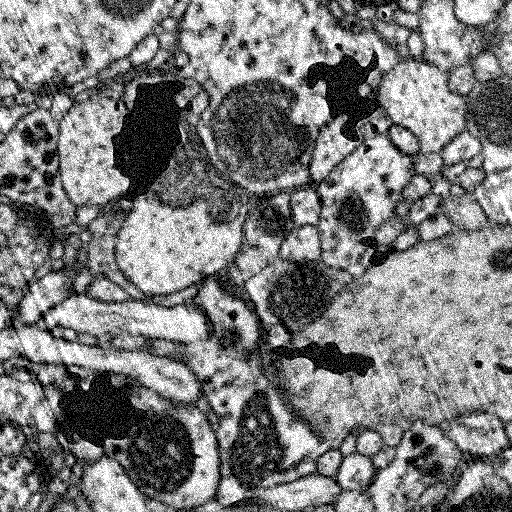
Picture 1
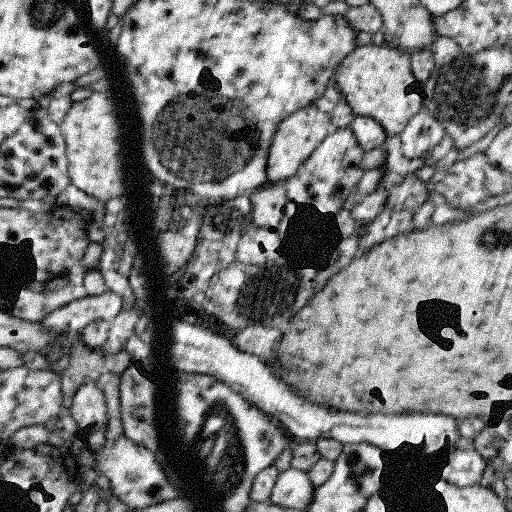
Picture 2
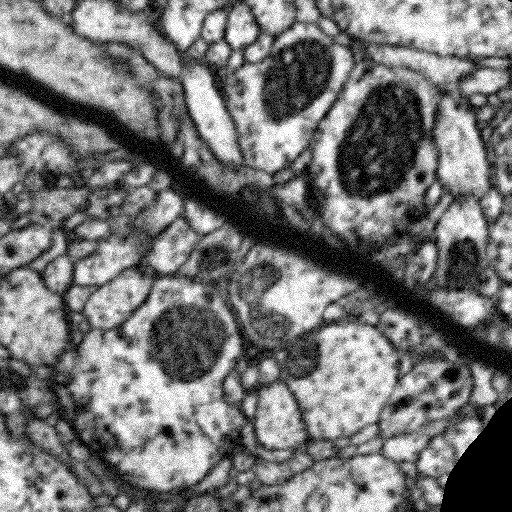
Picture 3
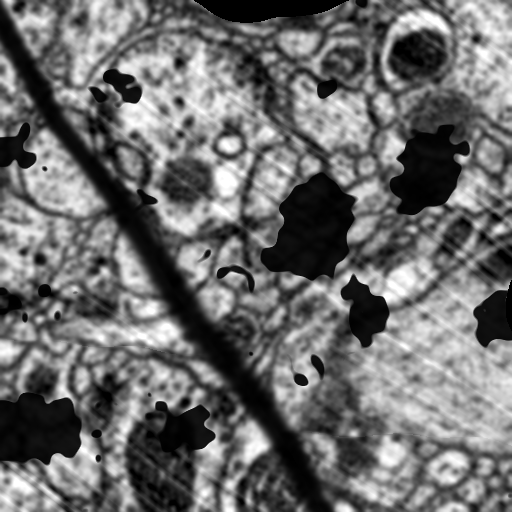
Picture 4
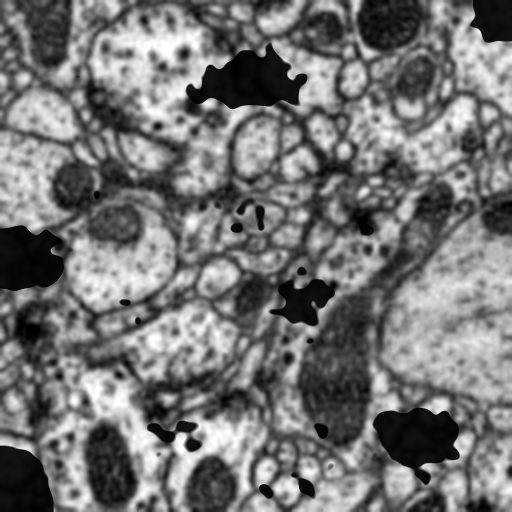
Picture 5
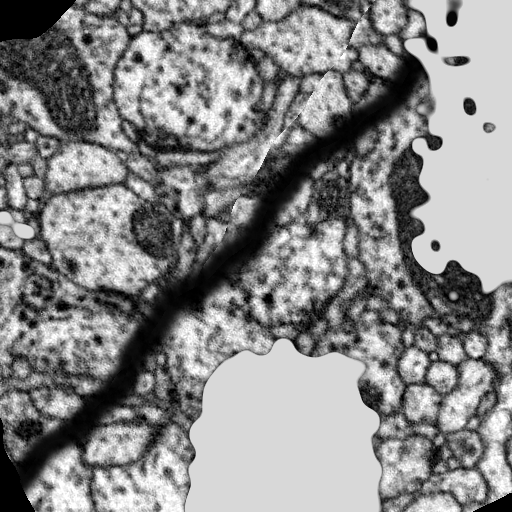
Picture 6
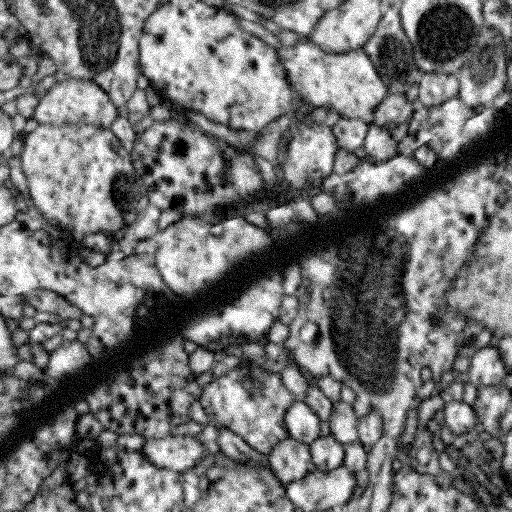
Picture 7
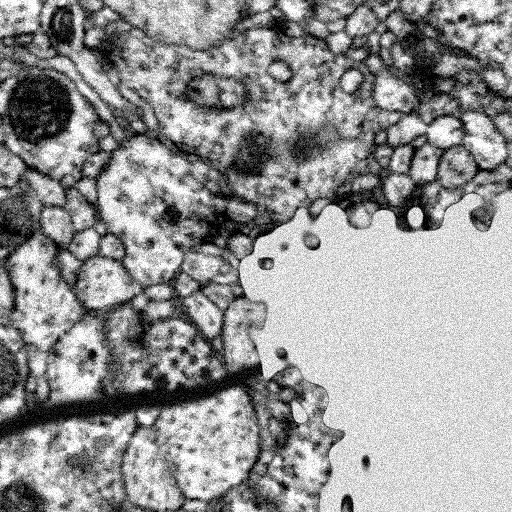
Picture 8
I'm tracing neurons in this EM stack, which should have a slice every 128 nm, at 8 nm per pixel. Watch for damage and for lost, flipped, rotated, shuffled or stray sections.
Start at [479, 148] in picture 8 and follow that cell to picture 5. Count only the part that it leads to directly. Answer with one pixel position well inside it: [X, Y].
[327, 504]

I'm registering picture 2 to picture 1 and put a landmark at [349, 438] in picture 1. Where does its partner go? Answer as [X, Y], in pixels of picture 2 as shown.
[285, 457]

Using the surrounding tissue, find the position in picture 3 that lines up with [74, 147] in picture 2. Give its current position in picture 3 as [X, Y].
[376, 393]

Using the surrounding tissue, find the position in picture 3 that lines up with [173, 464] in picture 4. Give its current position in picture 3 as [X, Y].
[371, 137]

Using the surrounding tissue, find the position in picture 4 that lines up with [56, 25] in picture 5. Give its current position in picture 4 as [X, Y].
[76, 41]

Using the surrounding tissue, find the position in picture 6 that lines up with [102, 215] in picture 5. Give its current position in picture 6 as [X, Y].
[197, 251]

